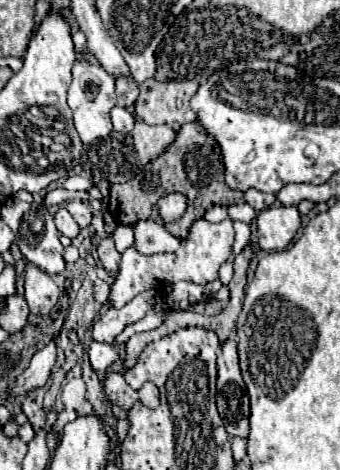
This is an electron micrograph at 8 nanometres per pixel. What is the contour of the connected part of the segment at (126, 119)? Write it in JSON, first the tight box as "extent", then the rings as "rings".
{"extent":[111,106,135,134],"rings":[[[115,106],[111,110],[111,120],[113,120],[113,130],[123,132],[123,134],[131,132],[131,128],[135,124],[135,118],[125,108],[121,108],[121,106]]]}

